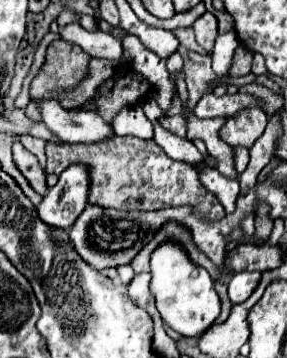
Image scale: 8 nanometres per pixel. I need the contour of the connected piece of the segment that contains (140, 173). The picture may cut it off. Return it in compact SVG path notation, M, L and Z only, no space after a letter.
M111 134L107 140L99 140L95 144L57 144L47 142L45 146L47 154L47 174L61 174L67 166L75 162L83 162L91 166L93 178L91 178L91 198L89 202L103 208L117 208L117 210L159 210L159 208L175 208L175 206L191 206L195 208L195 216L203 216L203 220L219 220L223 218L223 208L215 194L205 190L197 178L197 172L191 164L179 162L169 158L153 140L141 140L141 138L119 138L117 134Z

